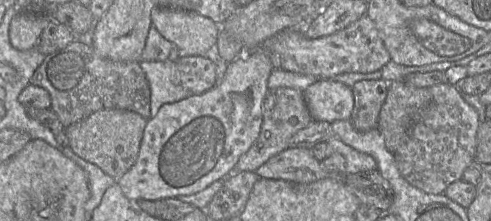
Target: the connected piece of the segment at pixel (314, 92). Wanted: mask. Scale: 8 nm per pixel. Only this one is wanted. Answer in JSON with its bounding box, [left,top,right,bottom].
[303,79,354,121]

